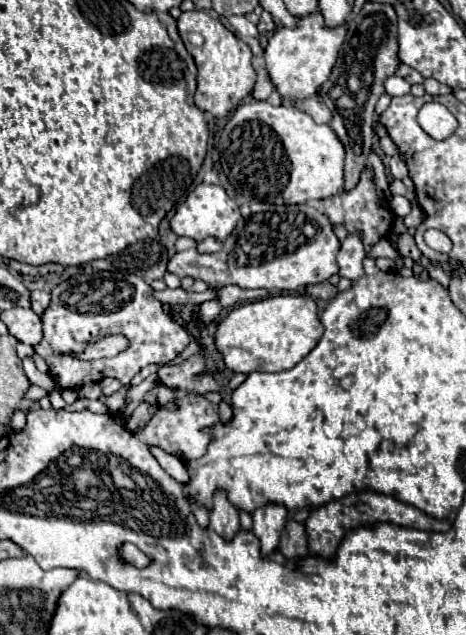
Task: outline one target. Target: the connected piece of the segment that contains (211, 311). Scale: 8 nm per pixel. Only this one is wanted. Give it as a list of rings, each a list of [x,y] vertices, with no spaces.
[[[210,299],[210,301],[206,301],[206,303],[200,305],[200,309],[198,309],[198,319],[202,319],[202,321],[212,321],[212,319],[218,317],[220,311],[222,311],[222,305],[218,303],[218,299]]]

